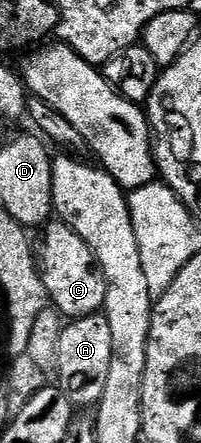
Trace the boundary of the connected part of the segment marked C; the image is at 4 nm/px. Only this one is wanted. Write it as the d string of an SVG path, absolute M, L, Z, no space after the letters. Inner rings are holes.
M58 219L48 221L36 233L39 234L33 237L35 268L39 271L48 302L67 319L96 316L105 303L105 279L85 239Z

